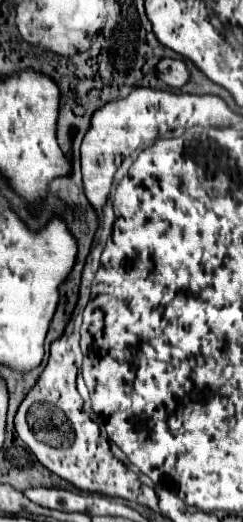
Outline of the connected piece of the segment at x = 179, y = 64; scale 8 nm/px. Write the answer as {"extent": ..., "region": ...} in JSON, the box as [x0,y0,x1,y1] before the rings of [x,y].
{"extent":[157,58,189,88],"region":[[[163,58],[157,64],[157,78],[163,80],[167,86],[179,88],[189,80],[189,70],[183,60],[173,60],[173,58]]]}

